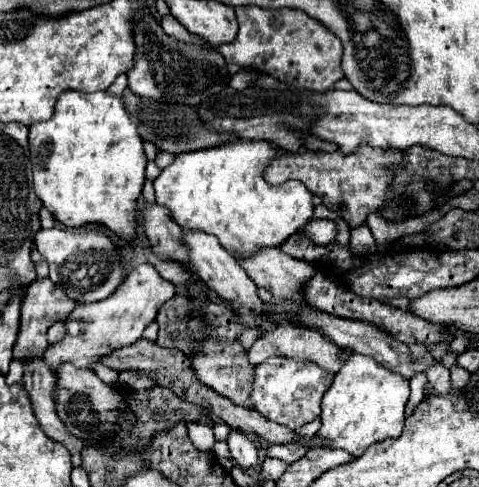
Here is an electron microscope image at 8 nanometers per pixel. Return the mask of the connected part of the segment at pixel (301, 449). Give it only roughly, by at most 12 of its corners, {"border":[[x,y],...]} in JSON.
{"border":[[292,444],[266,448],[266,456],[288,464],[300,460],[308,446]]}

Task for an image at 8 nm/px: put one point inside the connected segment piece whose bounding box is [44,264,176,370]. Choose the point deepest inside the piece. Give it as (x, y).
(96, 329)

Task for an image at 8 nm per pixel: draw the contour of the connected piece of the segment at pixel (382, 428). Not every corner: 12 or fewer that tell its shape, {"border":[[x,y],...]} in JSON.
{"border":[[352,354],[322,398],[330,444],[358,458],[400,436],[410,382]]}

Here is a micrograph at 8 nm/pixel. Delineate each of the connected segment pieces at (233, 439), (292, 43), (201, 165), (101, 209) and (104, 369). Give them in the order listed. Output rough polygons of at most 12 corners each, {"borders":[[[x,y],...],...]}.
{"borders":[[[232,430],[232,458],[244,470],[258,466],[258,448],[248,436]],[[238,6],[226,64],[330,90],[342,42],[302,10]],[[238,138],[178,154],[156,202],[232,254],[282,244],[314,214],[286,150]],[[64,90],[30,126],[64,226],[134,236],[146,160],[122,96]],[[96,364],[92,370],[106,384],[118,380],[118,372],[108,366]]]}

